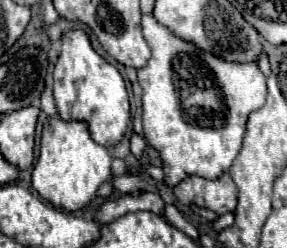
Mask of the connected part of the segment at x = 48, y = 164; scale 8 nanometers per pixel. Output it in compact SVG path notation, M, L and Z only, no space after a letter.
M52 115L44 121L40 155L32 171L32 187L40 193L42 199L50 201L52 205L76 211L86 207L94 197L96 189L112 177L110 161L110 151L90 137L86 121L62 121L60 115Z

